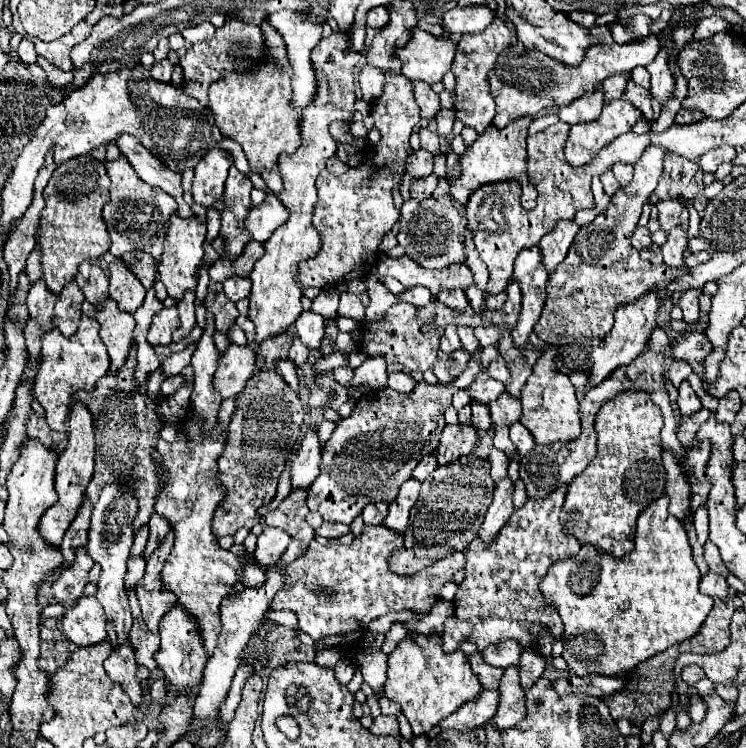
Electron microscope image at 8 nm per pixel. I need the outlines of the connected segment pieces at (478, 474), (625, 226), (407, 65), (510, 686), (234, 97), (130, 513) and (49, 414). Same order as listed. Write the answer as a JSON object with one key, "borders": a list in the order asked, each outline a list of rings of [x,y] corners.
{"borders":[[[[469,454],[461,462],[439,466],[421,486],[405,530],[405,544],[389,558],[389,570],[399,576],[413,576],[451,552],[463,552],[477,536],[483,516],[491,504],[495,482],[489,474],[489,460]]],[[[653,146],[645,150],[641,162],[635,162],[633,180],[613,194],[605,212],[577,232],[569,254],[547,280],[547,302],[539,322],[533,328],[543,342],[551,346],[573,342],[599,346],[601,338],[605,338],[613,326],[613,310],[619,302],[631,302],[649,288],[667,286],[689,274],[691,268],[685,264],[680,268],[670,268],[664,263],[654,265],[639,258],[639,252],[629,246],[629,238],[641,216],[641,206],[657,188],[657,180],[663,170],[663,156],[665,152]]],[[[419,28],[413,30],[409,42],[397,48],[397,58],[403,64],[401,74],[409,80],[423,80],[427,84],[441,82],[443,74],[451,70],[457,44],[449,38],[437,38]]],[[[509,666],[505,670],[499,692],[501,692],[501,702],[497,714],[493,716],[493,724],[499,730],[507,730],[513,728],[527,714],[525,690],[519,684],[519,666]]],[[[267,22],[261,24],[261,30],[265,30],[269,62],[265,62],[261,70],[253,70],[253,74],[225,74],[225,78],[213,82],[209,88],[209,108],[215,114],[217,128],[225,138],[243,146],[251,172],[255,174],[263,168],[273,170],[283,152],[293,152],[301,144],[297,114],[293,114],[293,108],[289,106],[291,70],[285,58],[285,46],[281,36]]],[[[107,484],[99,496],[99,502],[93,506],[93,516],[91,516],[91,530],[89,530],[89,540],[87,540],[87,554],[93,558],[93,562],[101,564],[103,572],[97,582],[97,592],[95,598],[105,610],[105,618],[113,622],[115,632],[117,632],[117,642],[125,642],[129,638],[131,630],[131,608],[127,602],[127,596],[123,592],[123,578],[127,572],[127,560],[129,560],[129,550],[133,544],[133,518],[137,516],[137,500],[129,490],[121,484]]],[[[83,316],[79,330],[65,338],[59,330],[51,330],[43,334],[43,362],[39,366],[37,378],[35,378],[35,398],[45,408],[45,420],[51,430],[67,432],[67,414],[69,414],[69,402],[71,396],[77,390],[93,390],[97,380],[103,378],[109,372],[111,360],[105,350],[105,344],[99,338],[99,322],[95,318]]]]}

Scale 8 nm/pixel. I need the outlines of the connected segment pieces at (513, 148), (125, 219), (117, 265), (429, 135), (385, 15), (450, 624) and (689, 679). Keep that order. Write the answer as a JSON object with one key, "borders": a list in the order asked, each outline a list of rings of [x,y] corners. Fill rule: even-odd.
{"borders":[[[[519,118],[507,124],[505,128],[495,128],[493,124],[487,126],[483,134],[465,150],[465,154],[459,158],[461,162],[461,178],[451,182],[451,194],[459,202],[467,202],[469,194],[477,190],[479,186],[487,182],[497,182],[497,180],[519,180],[521,182],[522,195],[521,204],[525,208],[533,208],[537,202],[537,191],[527,175],[527,128],[533,122],[533,118]]],[[[119,156],[115,162],[107,164],[107,174],[111,178],[109,186],[109,206],[103,208],[103,220],[107,224],[107,232],[111,236],[111,254],[123,256],[125,252],[141,250],[155,258],[156,263],[163,254],[165,232],[169,226],[169,216],[177,210],[177,202],[163,190],[157,190],[145,184],[129,164],[125,156]]],[[[119,258],[109,264],[109,296],[121,306],[121,310],[129,312],[135,312],[145,300],[143,284]]],[[[421,128],[419,130],[419,138],[421,138],[421,146],[425,150],[429,150],[431,154],[439,152],[439,136],[435,132],[431,132],[429,128]]],[[[377,6],[367,14],[367,26],[383,28],[389,22],[389,10],[385,6]]],[[[455,615],[449,617],[445,622],[445,630],[443,630],[443,650],[445,652],[453,652],[459,648],[461,642],[465,642],[472,632],[472,624],[468,621],[460,620]]],[[[685,666],[683,672],[681,672],[683,682],[689,684],[689,686],[693,686],[695,682],[699,682],[703,676],[705,676],[705,674],[703,674],[703,670],[701,670],[699,666]]]]}

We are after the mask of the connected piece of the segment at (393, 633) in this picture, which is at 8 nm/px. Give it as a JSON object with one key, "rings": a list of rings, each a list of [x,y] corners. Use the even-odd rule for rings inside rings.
{"rings":[[[400,623],[393,624],[385,635],[385,642],[381,648],[382,652],[388,656],[395,649],[396,645],[409,634],[413,634],[413,631]]]}

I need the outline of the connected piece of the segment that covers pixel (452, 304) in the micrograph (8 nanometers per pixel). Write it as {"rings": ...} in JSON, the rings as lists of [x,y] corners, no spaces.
{"rings":[[[449,290],[449,292],[441,292],[441,294],[437,294],[437,300],[439,300],[439,302],[443,302],[445,306],[449,306],[449,308],[457,310],[457,312],[465,312],[465,310],[467,310],[467,306],[469,306],[469,302],[467,302],[467,298],[465,298],[465,292],[463,292],[463,290]]]}

